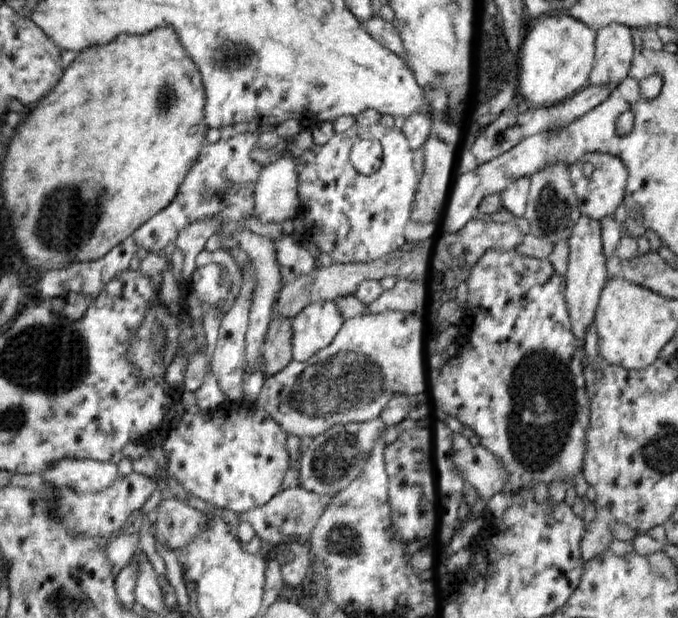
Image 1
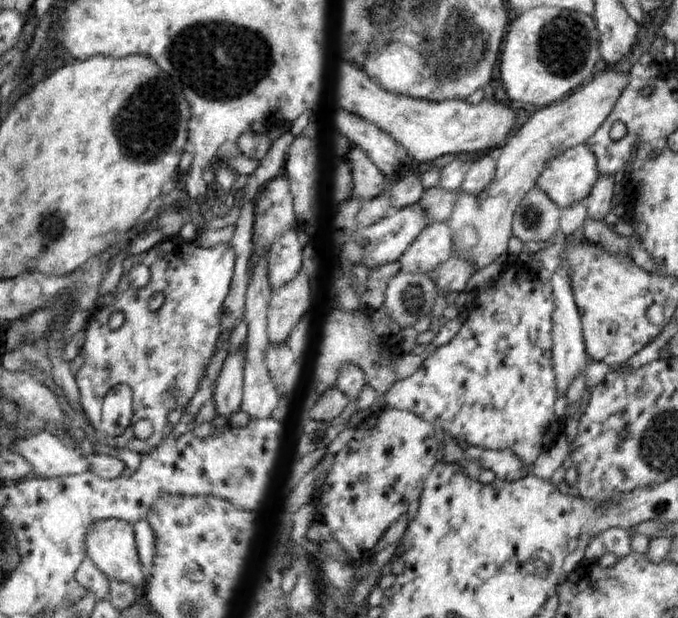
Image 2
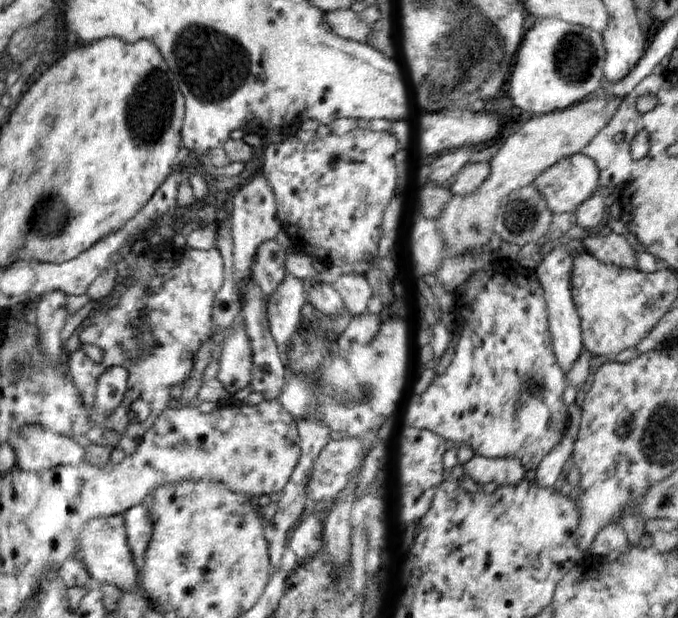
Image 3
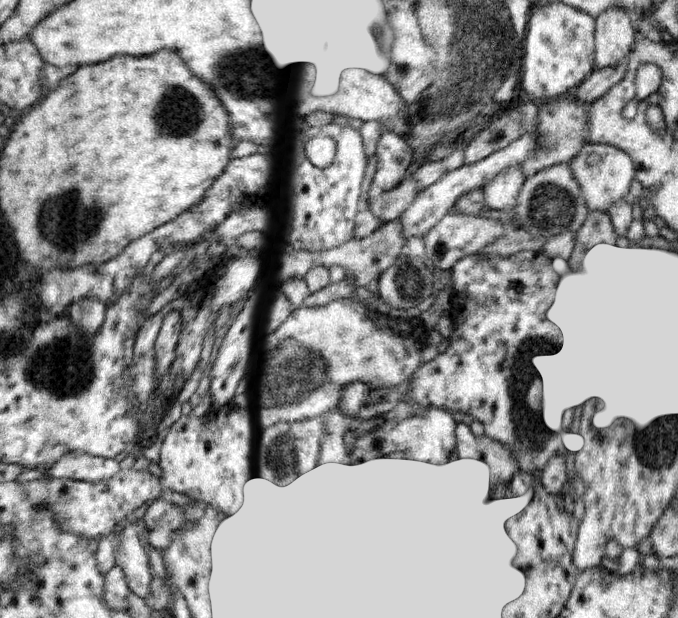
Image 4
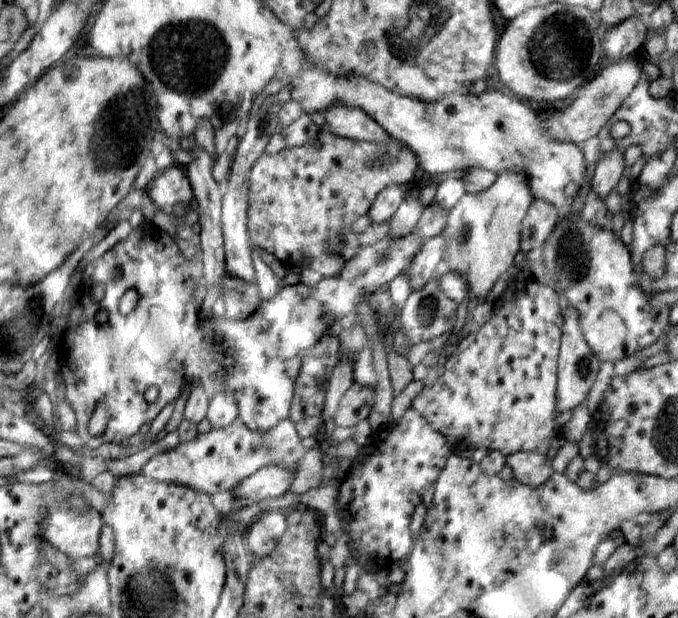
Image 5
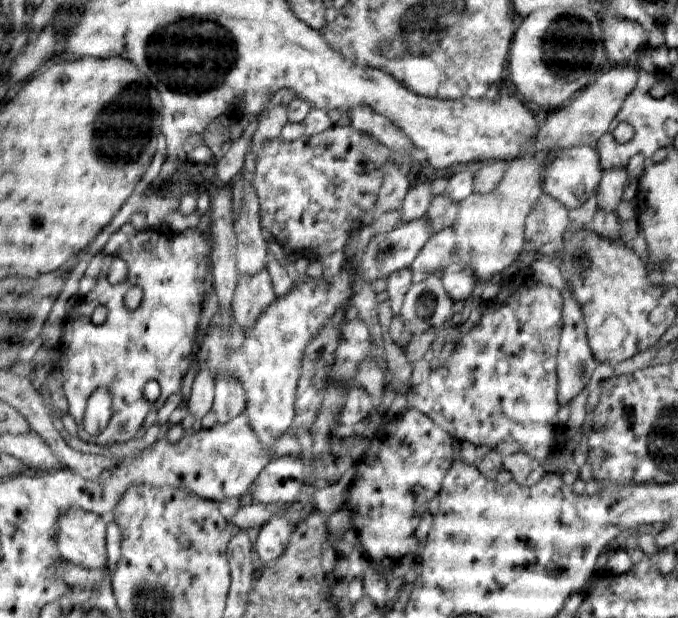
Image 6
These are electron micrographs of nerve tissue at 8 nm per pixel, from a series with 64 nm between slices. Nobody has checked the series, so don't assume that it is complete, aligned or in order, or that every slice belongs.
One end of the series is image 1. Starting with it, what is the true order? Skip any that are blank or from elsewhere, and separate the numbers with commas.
1, 4, 3, 2, 6, 5

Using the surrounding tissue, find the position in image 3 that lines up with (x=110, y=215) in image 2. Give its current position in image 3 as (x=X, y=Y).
(x=103, y=207)

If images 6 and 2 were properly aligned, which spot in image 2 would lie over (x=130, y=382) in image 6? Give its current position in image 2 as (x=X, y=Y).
(x=145, y=385)

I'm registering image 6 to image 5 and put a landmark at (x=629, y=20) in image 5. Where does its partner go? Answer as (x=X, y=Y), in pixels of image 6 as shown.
(x=627, y=21)

